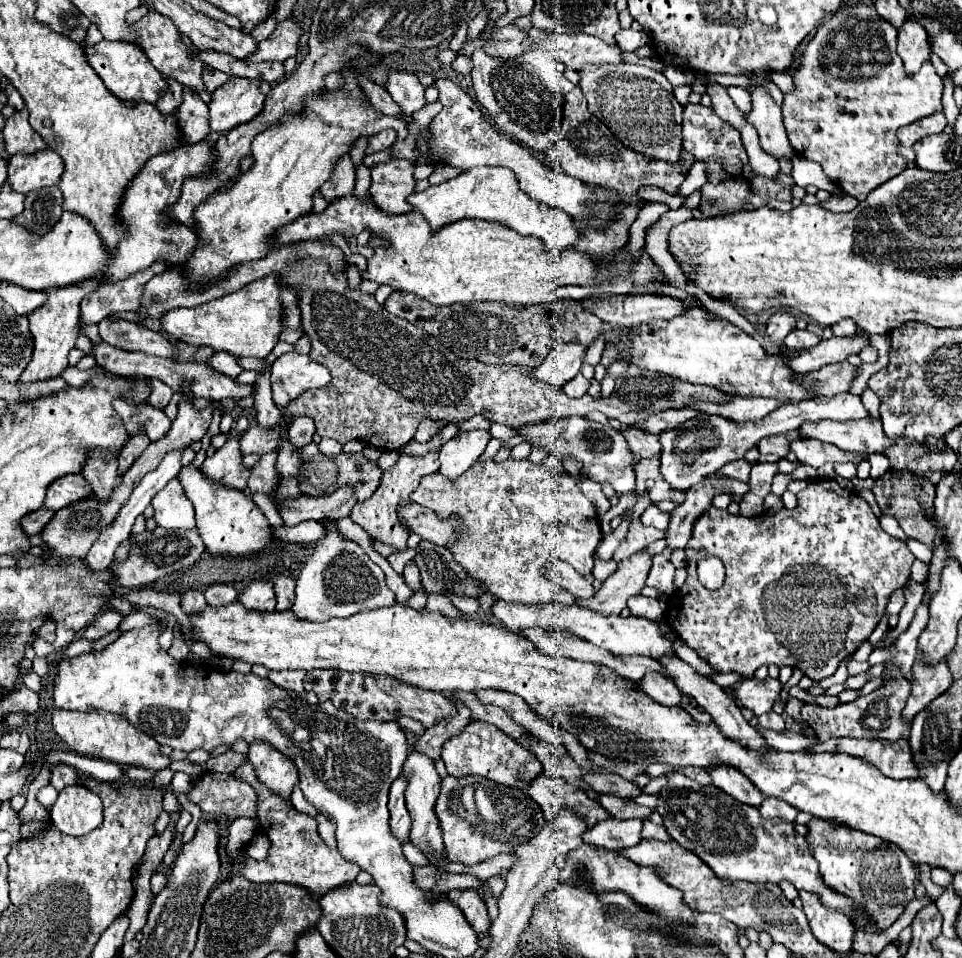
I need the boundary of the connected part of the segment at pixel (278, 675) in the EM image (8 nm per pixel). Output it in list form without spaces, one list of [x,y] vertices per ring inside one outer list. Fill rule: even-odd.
[[[273,670],[269,672],[269,680],[273,684],[277,684],[279,688],[283,690],[291,690],[291,692],[303,692],[303,678],[305,678],[305,672],[301,670]]]

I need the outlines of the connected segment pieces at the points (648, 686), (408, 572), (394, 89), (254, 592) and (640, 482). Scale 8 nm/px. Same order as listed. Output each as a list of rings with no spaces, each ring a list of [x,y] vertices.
[[[645,674],[639,682],[641,690],[651,696],[655,702],[661,702],[663,706],[679,706],[681,692],[677,686],[673,686],[673,680],[669,680],[663,674]]]
[[[411,560],[407,566],[405,566],[405,572],[403,572],[403,578],[405,578],[405,582],[409,584],[409,588],[413,588],[413,590],[421,590],[423,586],[421,586],[421,576],[419,576],[419,568],[417,568],[417,564]]]
[[[391,72],[387,90],[393,96],[393,100],[399,104],[403,116],[411,116],[413,112],[421,110],[427,104],[425,88],[411,72]]]
[[[255,580],[251,582],[243,594],[239,596],[239,602],[249,610],[267,610],[271,612],[275,608],[275,592],[273,584],[269,580]]]
[[[659,458],[641,460],[641,462],[635,466],[635,474],[637,474],[637,490],[643,492],[643,490],[647,488],[647,480],[657,480],[657,478],[661,478]]]

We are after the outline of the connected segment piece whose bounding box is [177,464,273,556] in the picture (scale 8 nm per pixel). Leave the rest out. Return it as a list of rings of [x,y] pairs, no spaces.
[[[183,466],[179,472],[179,482],[183,484],[185,496],[193,502],[197,514],[197,530],[211,554],[237,554],[245,556],[263,550],[273,540],[273,528],[269,526],[263,512],[255,506],[251,496],[241,490],[221,486],[213,478],[205,476],[195,466]]]

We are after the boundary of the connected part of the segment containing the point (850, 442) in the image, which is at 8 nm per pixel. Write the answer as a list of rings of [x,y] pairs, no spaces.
[[[821,420],[821,422],[805,422],[797,428],[801,438],[815,438],[819,442],[841,446],[841,450],[869,450],[883,452],[889,446],[889,438],[885,438],[881,430],[881,420]]]

